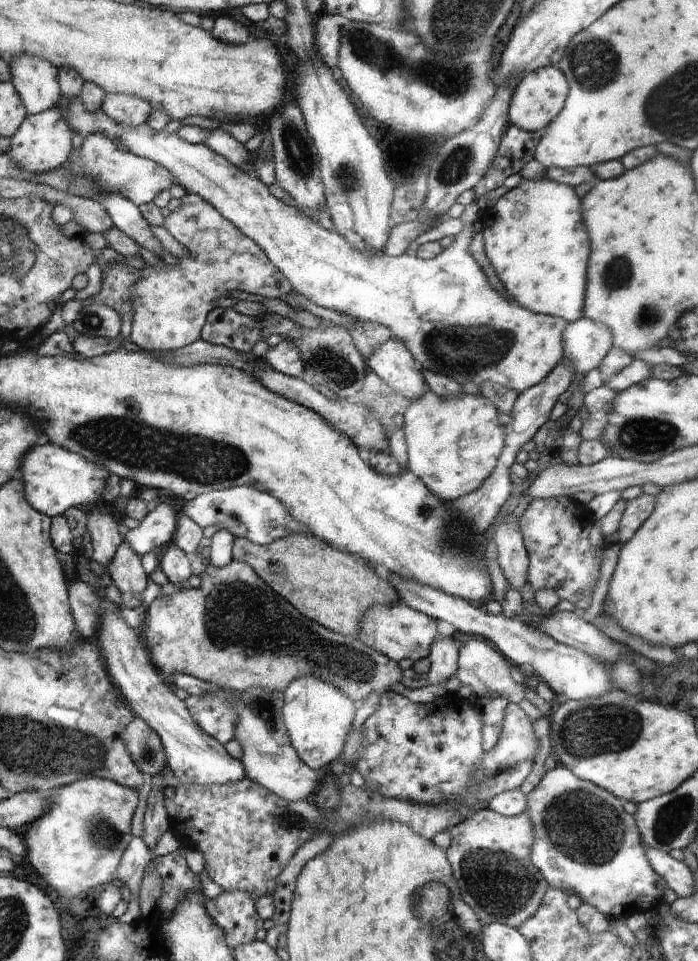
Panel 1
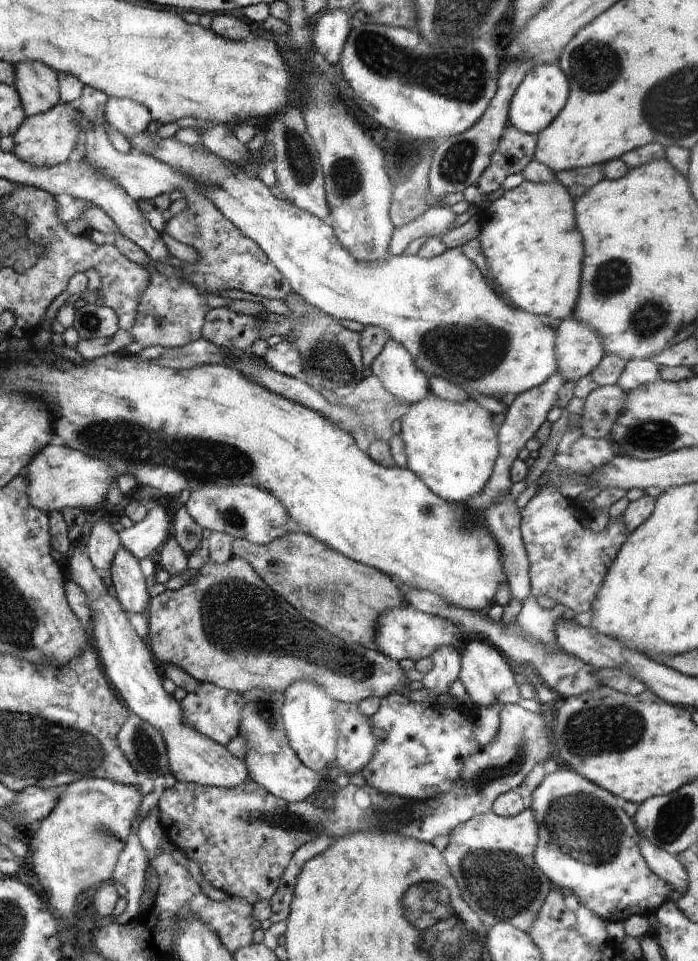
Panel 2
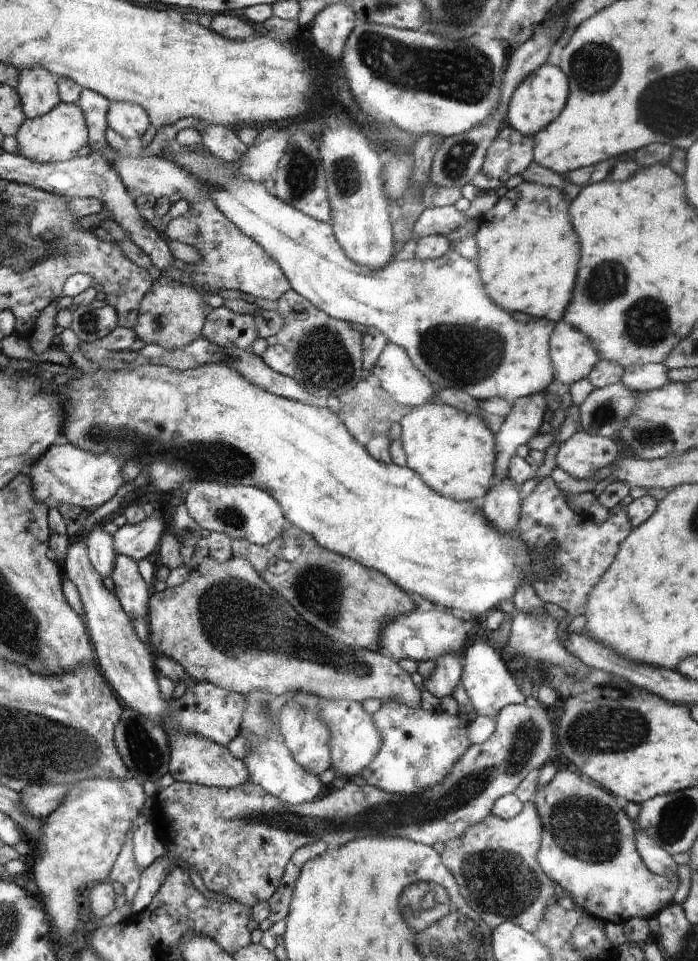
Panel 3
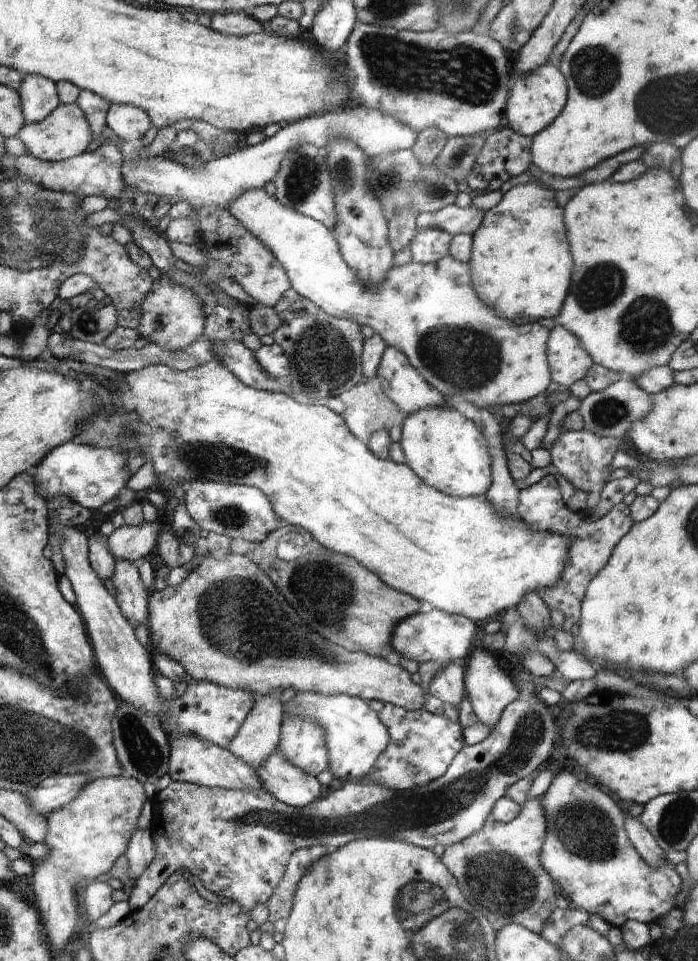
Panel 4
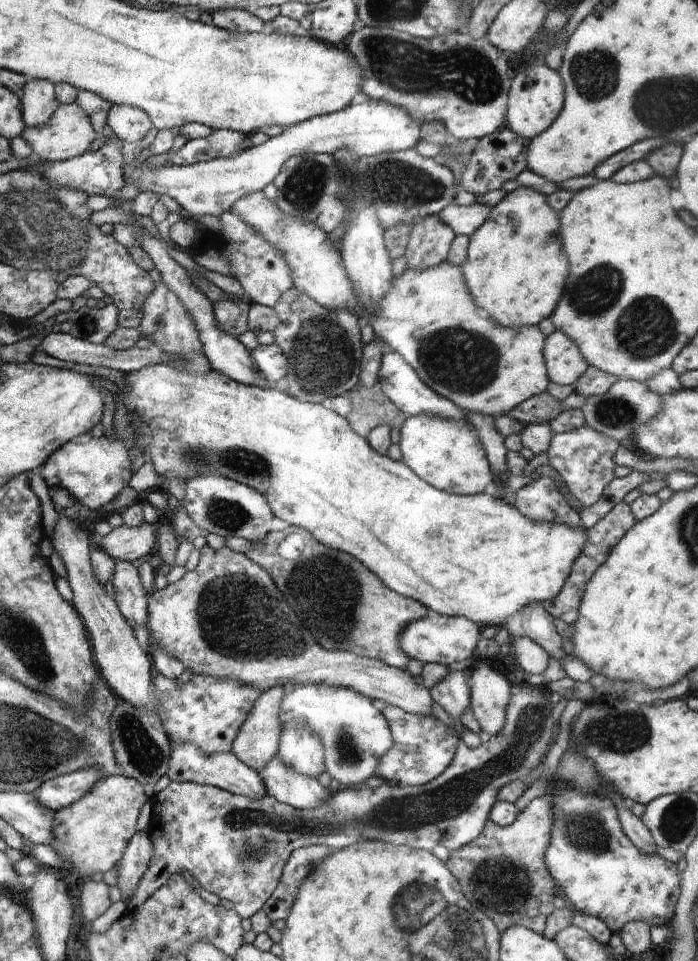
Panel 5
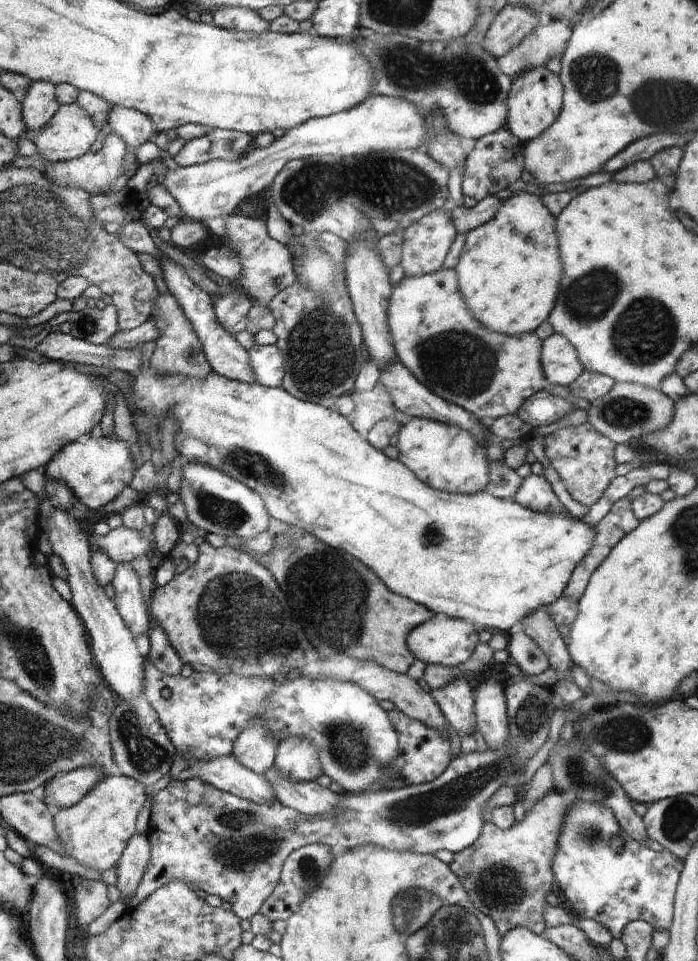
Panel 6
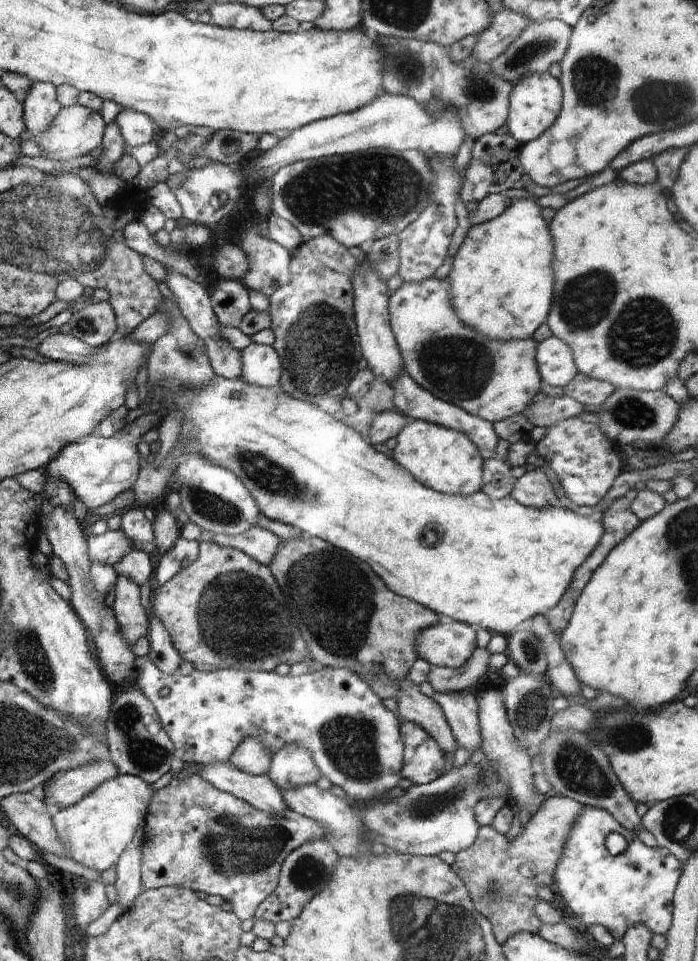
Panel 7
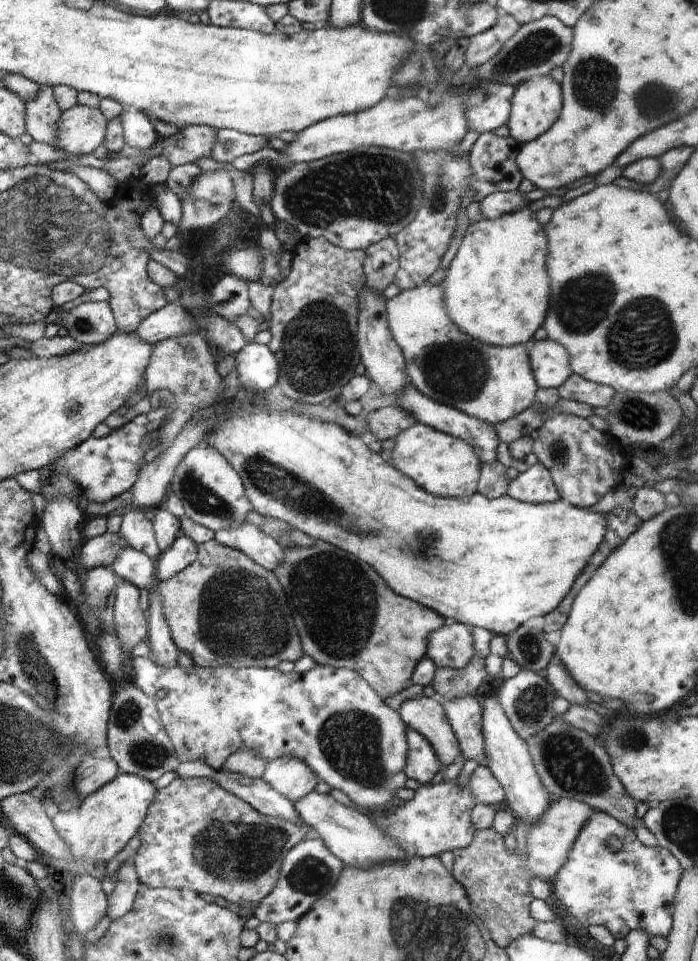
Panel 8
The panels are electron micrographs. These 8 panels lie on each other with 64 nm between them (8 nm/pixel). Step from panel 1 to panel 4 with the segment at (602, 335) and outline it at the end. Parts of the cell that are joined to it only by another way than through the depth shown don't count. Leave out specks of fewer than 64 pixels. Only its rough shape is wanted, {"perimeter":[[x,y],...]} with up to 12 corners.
{"perimeter":[[560,325],[549,331],[551,380],[566,388],[595,364]]}

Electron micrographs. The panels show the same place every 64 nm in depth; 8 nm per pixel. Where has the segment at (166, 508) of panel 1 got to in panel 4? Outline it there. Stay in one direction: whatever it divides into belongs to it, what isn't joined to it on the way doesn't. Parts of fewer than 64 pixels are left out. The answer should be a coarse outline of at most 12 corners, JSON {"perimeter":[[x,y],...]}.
{"perimeter":[[157,520],[124,524],[106,536],[116,559],[146,560],[156,551]]}

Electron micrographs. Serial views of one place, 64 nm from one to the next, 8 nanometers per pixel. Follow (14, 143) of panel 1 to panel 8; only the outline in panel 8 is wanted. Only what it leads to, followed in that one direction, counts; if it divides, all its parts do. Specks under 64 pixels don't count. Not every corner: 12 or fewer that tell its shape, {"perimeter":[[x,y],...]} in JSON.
{"perimeter":[[98,107],[63,111],[55,147],[92,154],[109,124]]}

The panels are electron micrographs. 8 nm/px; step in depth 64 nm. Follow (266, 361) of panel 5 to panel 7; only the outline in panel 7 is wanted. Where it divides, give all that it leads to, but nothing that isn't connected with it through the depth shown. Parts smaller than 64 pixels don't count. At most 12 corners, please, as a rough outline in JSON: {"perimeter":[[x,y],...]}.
{"perimeter":[[272,346],[242,351],[243,378],[278,386],[281,362]]}

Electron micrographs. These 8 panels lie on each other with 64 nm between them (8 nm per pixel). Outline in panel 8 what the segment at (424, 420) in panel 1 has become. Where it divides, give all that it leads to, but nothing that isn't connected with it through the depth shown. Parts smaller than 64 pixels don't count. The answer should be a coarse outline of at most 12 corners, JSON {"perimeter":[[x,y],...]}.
{"perimeter":[[416,421],[386,457],[442,498],[478,493],[472,446]]}

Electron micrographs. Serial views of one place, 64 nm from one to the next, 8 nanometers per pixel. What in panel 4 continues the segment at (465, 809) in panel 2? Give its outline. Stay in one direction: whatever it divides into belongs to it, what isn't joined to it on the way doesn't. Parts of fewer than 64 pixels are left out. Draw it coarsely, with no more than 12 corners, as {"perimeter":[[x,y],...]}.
{"perimeter":[[524,694],[426,786],[302,808],[172,781],[137,911],[182,868],[249,914],[295,850],[428,849],[482,828],[559,728]]}

